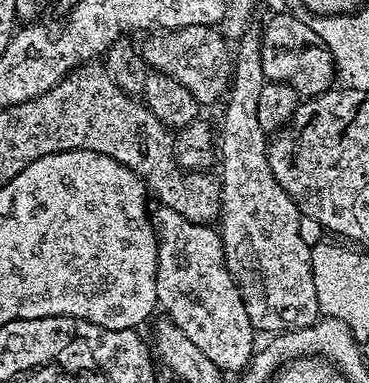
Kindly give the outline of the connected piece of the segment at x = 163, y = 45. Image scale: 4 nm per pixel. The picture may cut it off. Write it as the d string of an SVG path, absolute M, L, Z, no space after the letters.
M188 25L173 29L162 29L151 34L146 44L141 44L140 54L147 68L175 78L192 93L199 105L221 100L228 91L228 63L226 67L226 47L228 40L222 36L217 26Z

